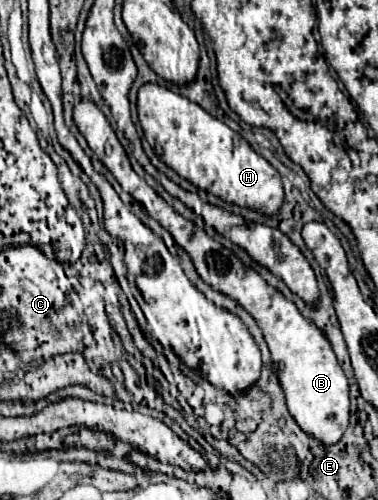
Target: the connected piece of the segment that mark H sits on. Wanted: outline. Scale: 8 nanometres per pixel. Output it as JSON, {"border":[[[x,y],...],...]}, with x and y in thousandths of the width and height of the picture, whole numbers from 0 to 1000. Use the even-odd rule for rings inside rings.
{"border":[[[381,166],[365,182],[365,238],[392,286],[413,306],[423,302],[423,318],[476,354],[593,402],[667,414],[704,430],[741,418],[751,402],[741,346],[683,310],[640,270],[545,226],[524,206],[508,206],[444,174]]]}

